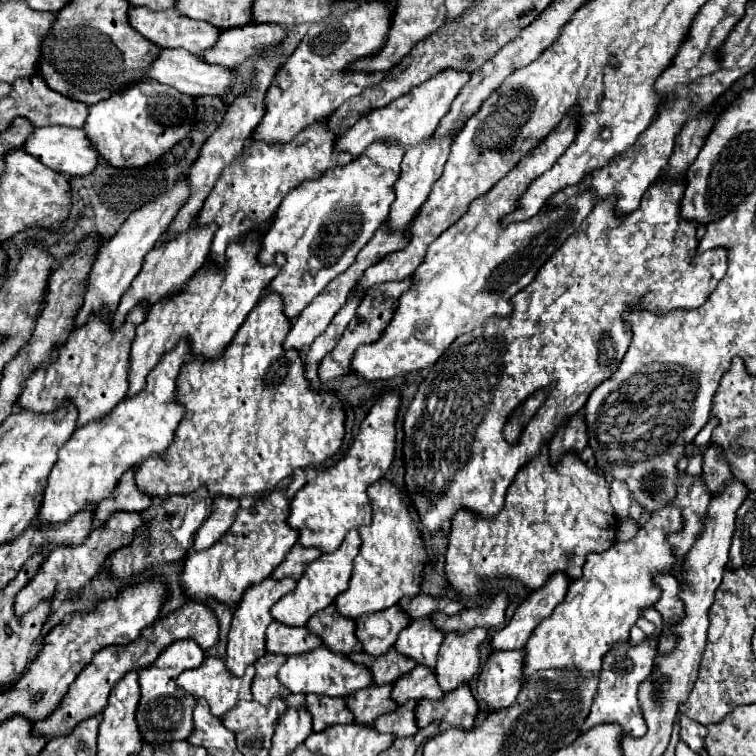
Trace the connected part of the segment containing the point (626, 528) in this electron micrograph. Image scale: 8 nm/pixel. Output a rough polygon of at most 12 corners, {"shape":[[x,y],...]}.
{"shape":[[628,518],[618,526],[620,542],[632,540],[638,524]]}

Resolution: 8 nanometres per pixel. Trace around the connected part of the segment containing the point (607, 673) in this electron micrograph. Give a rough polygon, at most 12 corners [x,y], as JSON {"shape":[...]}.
{"shape":[[662,617],[638,644],[616,644],[602,660],[584,730],[618,724],[640,738],[646,722],[638,686],[652,674]]}

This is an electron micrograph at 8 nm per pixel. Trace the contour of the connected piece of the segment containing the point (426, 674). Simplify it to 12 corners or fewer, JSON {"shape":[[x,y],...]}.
{"shape":[[416,666],[392,688],[398,706],[408,700],[436,702],[444,692],[434,672]]}

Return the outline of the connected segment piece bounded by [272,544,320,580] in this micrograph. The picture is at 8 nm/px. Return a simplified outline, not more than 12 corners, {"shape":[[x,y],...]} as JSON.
{"shape":[[298,544],[272,572],[272,578],[300,580],[306,566],[320,556]]}

